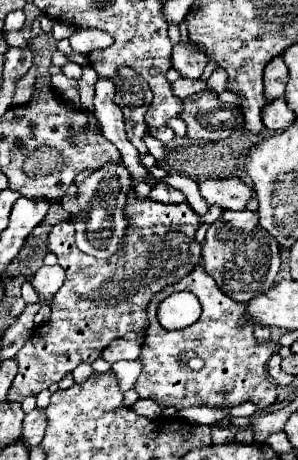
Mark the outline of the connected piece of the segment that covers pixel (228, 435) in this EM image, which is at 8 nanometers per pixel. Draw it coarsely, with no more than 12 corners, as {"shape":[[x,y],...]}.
{"shape":[[212,426],[212,444],[234,442],[234,428]]}

